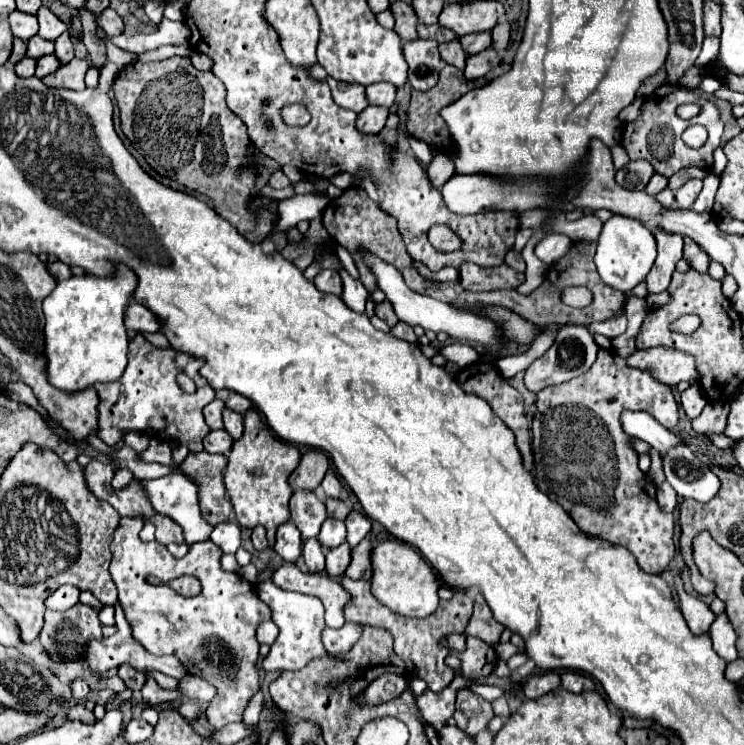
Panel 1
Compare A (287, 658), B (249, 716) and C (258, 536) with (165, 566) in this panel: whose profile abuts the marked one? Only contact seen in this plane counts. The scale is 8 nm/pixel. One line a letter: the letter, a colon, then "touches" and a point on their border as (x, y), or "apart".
A: touches (264, 602)
B: touches (246, 705)
C: apart

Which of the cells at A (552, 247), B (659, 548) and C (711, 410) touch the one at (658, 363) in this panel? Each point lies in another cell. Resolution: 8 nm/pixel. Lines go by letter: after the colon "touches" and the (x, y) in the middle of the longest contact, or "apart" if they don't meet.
A: apart
B: touches (646, 370)
C: apart

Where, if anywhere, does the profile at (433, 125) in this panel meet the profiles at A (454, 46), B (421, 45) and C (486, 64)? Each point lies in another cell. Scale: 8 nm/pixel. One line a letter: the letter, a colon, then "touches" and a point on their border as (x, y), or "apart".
A: touches (454, 66)
B: touches (434, 85)
C: touches (466, 77)

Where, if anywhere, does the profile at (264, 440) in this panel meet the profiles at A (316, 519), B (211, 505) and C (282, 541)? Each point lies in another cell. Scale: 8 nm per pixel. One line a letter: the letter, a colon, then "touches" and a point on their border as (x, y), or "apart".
A: touches (289, 506)
B: touches (225, 489)
C: touches (279, 526)

